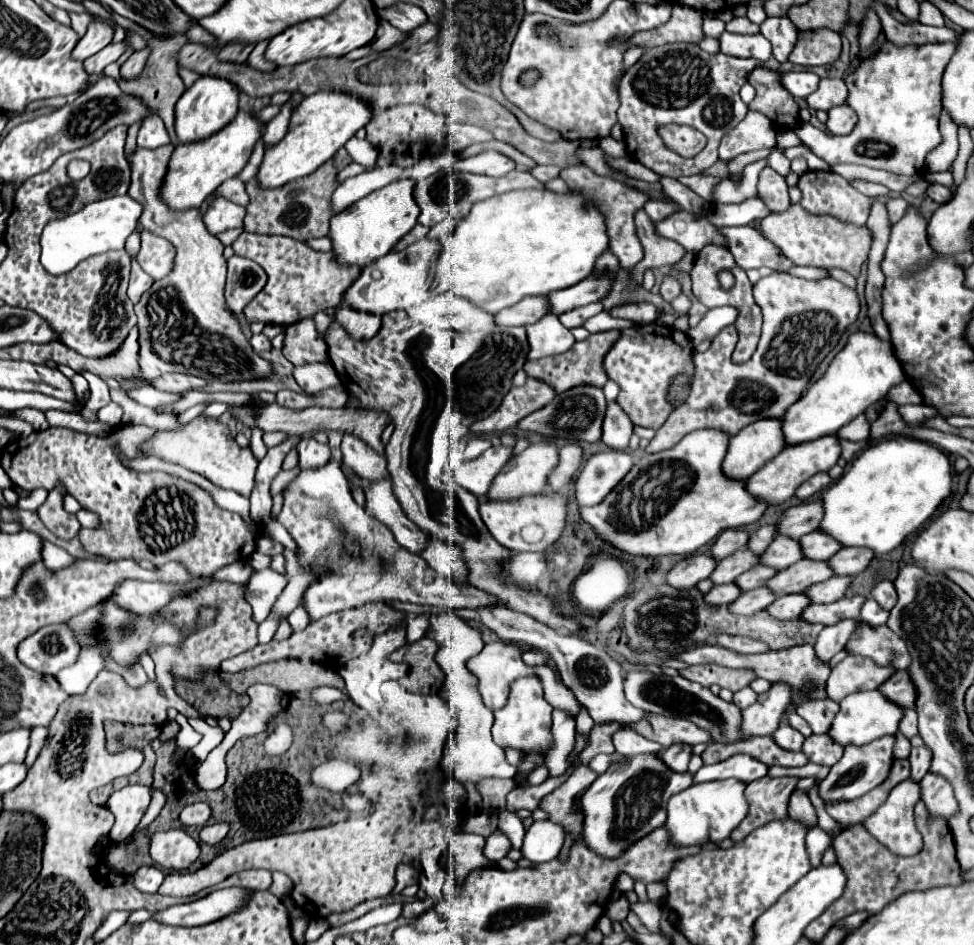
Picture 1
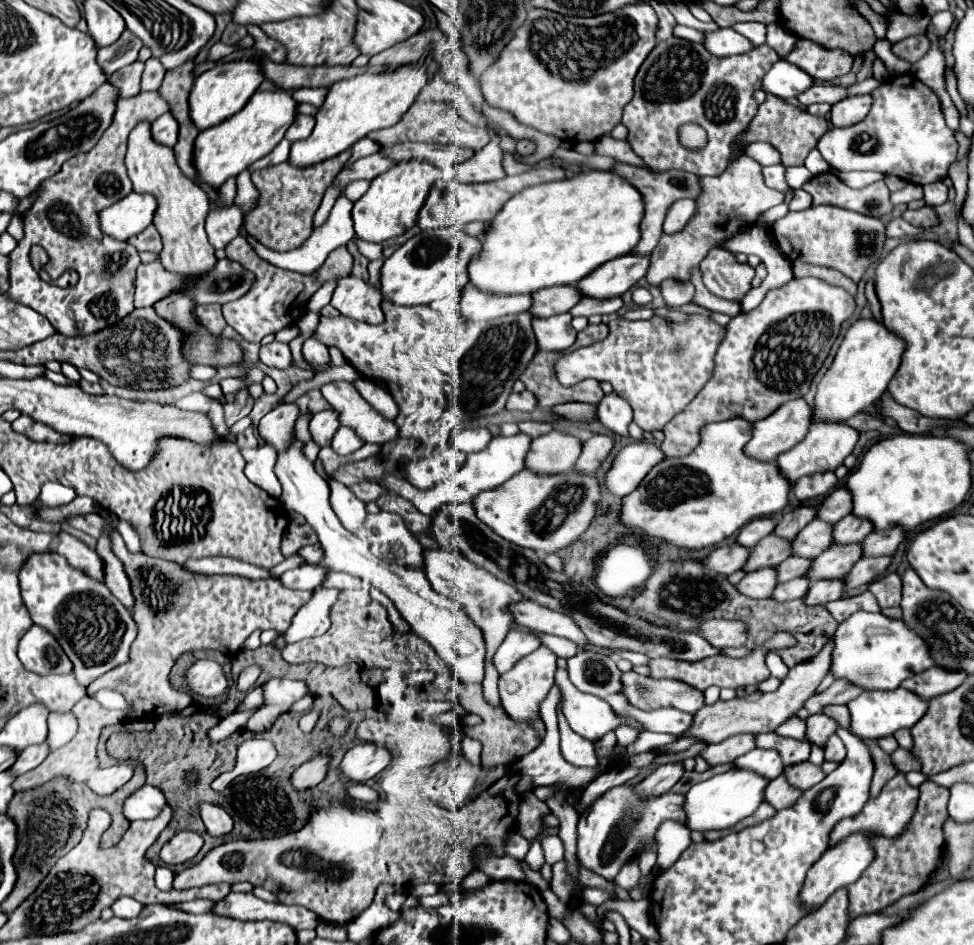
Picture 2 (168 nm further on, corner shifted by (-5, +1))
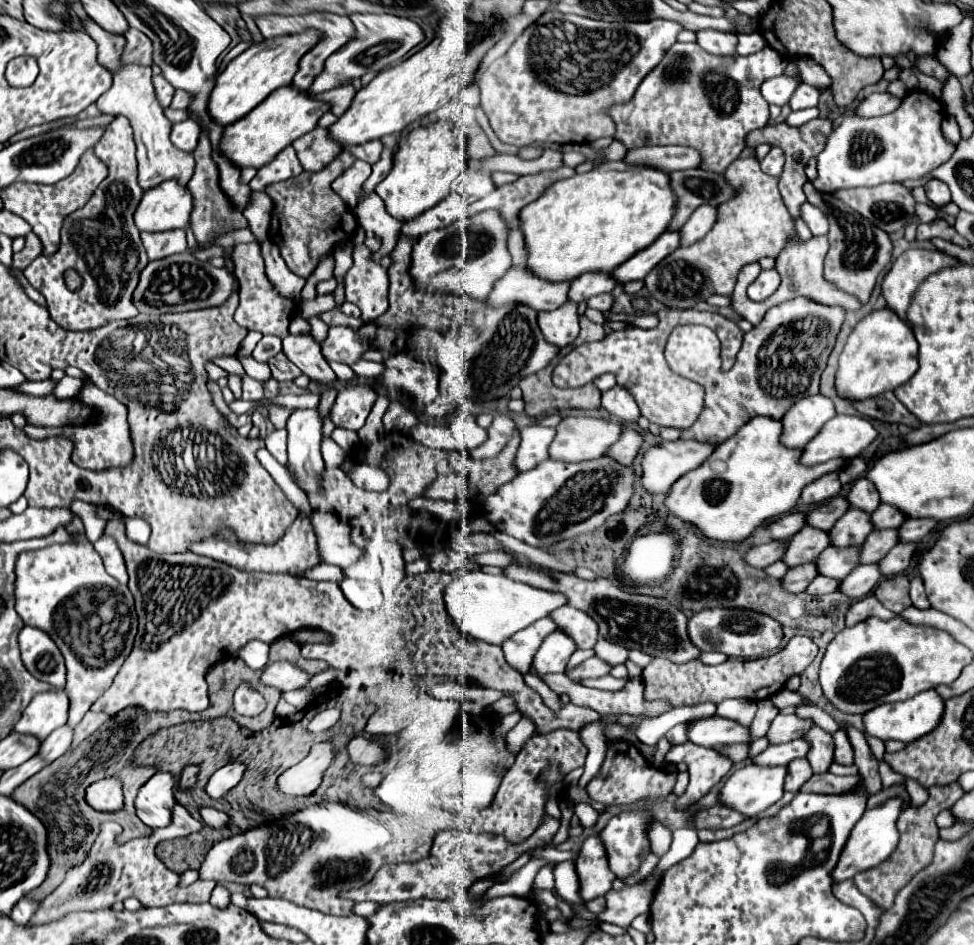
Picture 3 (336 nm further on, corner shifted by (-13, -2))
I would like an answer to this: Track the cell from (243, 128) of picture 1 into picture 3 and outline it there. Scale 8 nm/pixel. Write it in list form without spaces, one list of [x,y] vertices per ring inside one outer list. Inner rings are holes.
[[[294,87],[276,89],[270,97],[266,97],[254,111],[250,111],[244,119],[226,127],[226,135],[222,137],[222,151],[238,163],[238,167],[256,167],[270,163],[284,147],[292,145],[298,137],[310,133],[320,117],[330,111],[330,103],[318,101],[308,93],[302,93]]]

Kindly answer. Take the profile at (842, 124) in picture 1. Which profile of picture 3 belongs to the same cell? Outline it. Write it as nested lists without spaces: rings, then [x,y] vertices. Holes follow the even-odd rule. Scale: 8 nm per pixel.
[[[872,93],[870,97],[866,97],[866,99],[858,105],[856,113],[858,113],[860,117],[888,115],[888,113],[896,111],[900,103],[902,103],[902,101],[900,101],[898,97],[894,97],[894,95],[890,95],[890,93]]]

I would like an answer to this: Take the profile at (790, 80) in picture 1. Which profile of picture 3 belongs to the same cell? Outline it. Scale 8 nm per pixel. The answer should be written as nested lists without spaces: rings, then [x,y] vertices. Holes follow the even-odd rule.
[[[780,75],[780,77],[772,77],[772,79],[766,79],[762,85],[760,85],[760,93],[762,97],[768,101],[768,103],[774,103],[774,105],[786,105],[792,91],[796,91],[796,87],[800,85],[798,79],[792,79],[792,77],[786,77],[786,75]]]

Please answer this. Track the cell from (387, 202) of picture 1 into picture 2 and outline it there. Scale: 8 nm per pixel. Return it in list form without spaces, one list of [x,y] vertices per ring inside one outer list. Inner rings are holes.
[[[420,160],[398,162],[390,172],[376,176],[370,182],[368,192],[352,208],[356,236],[366,242],[384,242],[410,230],[418,220],[418,212],[426,200],[426,192],[438,178],[440,178],[440,170]]]

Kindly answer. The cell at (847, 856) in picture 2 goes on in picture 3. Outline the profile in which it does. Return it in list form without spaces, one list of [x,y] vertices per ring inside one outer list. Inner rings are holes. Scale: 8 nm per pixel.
[[[892,797],[886,803],[864,811],[860,821],[854,825],[854,831],[852,831],[850,839],[846,841],[846,847],[844,847],[844,851],[840,855],[840,861],[838,861],[838,865],[836,865],[834,873],[832,873],[836,883],[854,877],[860,871],[876,867],[876,865],[880,865],[882,861],[886,861],[892,855],[894,847],[898,845],[898,837],[900,837],[898,829],[896,829],[896,821],[898,821],[898,815],[902,813],[902,809],[904,809],[904,799],[902,797]]]

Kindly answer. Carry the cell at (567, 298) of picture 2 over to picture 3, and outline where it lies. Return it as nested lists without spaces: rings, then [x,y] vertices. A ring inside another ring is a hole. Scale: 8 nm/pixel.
[[[604,271],[586,273],[572,281],[568,297],[570,297],[570,301],[580,303],[580,301],[588,301],[594,295],[610,293],[616,285],[618,285],[618,281],[614,279],[614,273],[604,273]]]

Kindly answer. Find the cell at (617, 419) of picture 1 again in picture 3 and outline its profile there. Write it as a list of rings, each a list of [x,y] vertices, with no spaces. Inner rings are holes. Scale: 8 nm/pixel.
[[[612,387],[602,393],[602,405],[608,409],[608,413],[624,423],[636,423],[640,417],[640,409],[634,401],[634,397],[622,389],[622,387]]]

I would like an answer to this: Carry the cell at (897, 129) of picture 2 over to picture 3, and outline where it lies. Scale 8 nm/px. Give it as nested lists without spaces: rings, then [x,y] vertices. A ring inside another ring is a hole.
[[[914,89],[906,95],[898,111],[882,117],[864,119],[846,115],[830,135],[826,149],[818,155],[818,177],[812,181],[820,191],[838,191],[852,187],[874,187],[886,181],[920,181],[950,159],[954,145],[942,135],[940,123],[944,105],[928,93]]]

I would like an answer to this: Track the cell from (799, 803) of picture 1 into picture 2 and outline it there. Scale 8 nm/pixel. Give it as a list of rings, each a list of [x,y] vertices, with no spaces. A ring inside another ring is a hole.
[[[784,776],[774,778],[772,782],[768,782],[766,790],[764,790],[764,798],[770,800],[776,808],[790,808],[796,804],[796,800],[802,796],[802,792],[798,788],[794,788]]]

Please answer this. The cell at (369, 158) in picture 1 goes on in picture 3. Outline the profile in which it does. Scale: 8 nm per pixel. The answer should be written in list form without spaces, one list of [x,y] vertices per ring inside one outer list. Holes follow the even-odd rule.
[[[370,195],[366,201],[362,201],[362,207],[354,209],[354,215],[358,215],[360,225],[366,231],[374,231],[382,239],[381,248],[372,255],[372,260],[380,263],[382,257],[388,255],[396,247],[402,221],[398,221],[386,211],[384,201],[378,195]]]

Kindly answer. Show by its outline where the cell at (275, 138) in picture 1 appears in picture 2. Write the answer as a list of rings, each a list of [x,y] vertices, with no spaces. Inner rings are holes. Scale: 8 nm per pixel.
[[[284,138],[270,154],[266,154],[262,160],[254,162],[254,164],[250,166],[250,170],[260,170],[260,168],[266,168],[266,166],[274,166],[274,164],[286,162],[286,160],[288,160],[288,152],[290,152],[290,142]]]

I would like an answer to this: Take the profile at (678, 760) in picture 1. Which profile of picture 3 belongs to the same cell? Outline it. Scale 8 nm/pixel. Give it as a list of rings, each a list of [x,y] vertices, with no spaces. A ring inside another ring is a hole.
[[[622,811],[600,831],[608,865],[618,877],[634,873],[642,855],[648,851],[646,827],[650,819],[650,811]]]

